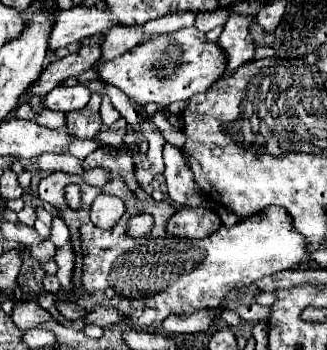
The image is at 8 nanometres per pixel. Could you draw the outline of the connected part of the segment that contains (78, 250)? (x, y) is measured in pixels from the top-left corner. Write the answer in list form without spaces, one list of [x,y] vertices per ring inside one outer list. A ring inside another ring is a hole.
[[[99,148],[83,160],[83,170],[103,166],[111,174],[111,182],[103,188],[93,188],[77,174],[55,172],[39,182],[39,198],[53,204],[71,232],[71,244],[75,250],[75,268],[71,276],[71,290],[59,290],[89,310],[79,322],[59,318],[61,324],[83,330],[83,324],[97,324],[111,328],[115,324],[127,324],[133,328],[159,328],[171,314],[189,314],[191,310],[219,306],[227,292],[249,286],[263,276],[273,276],[283,270],[291,270],[303,260],[303,238],[287,226],[287,214],[283,210],[271,210],[267,218],[245,218],[235,226],[221,226],[215,234],[187,242],[171,236],[165,228],[167,220],[177,212],[169,202],[155,202],[139,186],[135,178],[135,164],[127,150],[119,150],[117,156],[111,150]],[[67,184],[79,184],[83,192],[81,210],[67,208],[63,188]],[[99,194],[113,194],[127,206],[125,216],[111,230],[99,230],[89,220],[93,198]],[[137,214],[151,214],[153,228],[143,238],[131,238],[127,234],[127,222]]]

